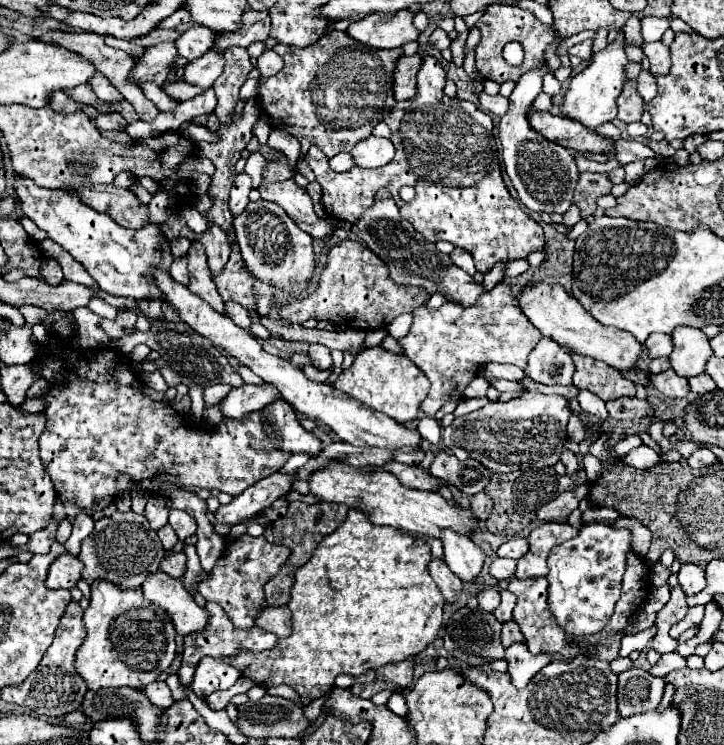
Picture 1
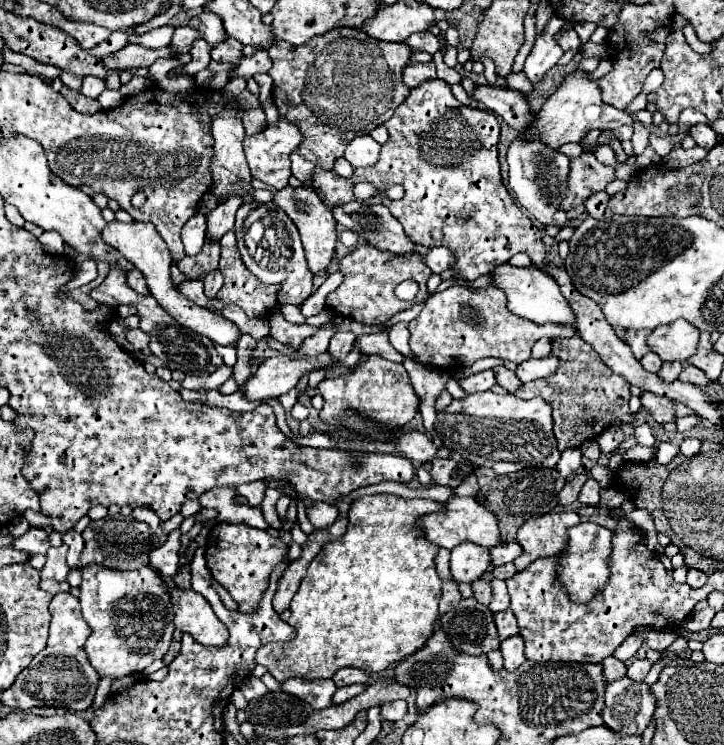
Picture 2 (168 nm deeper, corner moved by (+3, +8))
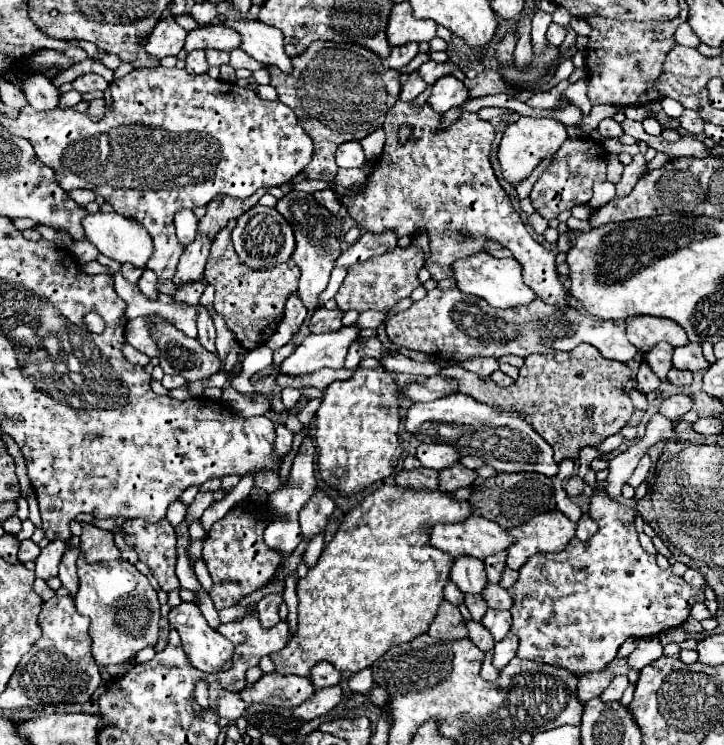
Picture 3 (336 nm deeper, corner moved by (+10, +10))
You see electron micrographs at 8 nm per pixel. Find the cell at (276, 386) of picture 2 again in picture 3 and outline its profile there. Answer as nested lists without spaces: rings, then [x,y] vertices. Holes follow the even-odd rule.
[[[356,323],[342,327],[340,331],[308,335],[302,345],[280,365],[280,373],[312,373],[324,367],[340,369],[344,367],[346,353],[350,345],[358,339],[360,327]]]

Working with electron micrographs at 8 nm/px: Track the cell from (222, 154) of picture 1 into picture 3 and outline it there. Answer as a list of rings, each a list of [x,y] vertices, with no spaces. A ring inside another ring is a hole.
[[[200,281],[200,285],[184,285],[174,293],[176,303],[186,303],[186,305],[196,305],[200,301],[200,295],[204,293],[206,281]]]

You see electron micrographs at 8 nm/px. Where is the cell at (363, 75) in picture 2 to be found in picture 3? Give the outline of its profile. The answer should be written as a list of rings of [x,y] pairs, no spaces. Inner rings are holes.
[[[314,41],[306,49],[306,53],[292,59],[292,65],[294,65],[294,71],[290,75],[280,73],[280,69],[276,69],[276,67],[266,67],[272,75],[270,85],[278,91],[278,99],[298,115],[302,129],[314,141],[314,157],[306,169],[308,177],[320,179],[320,181],[332,181],[338,171],[336,161],[334,161],[334,153],[336,153],[338,145],[342,145],[346,141],[360,141],[366,135],[370,135],[372,131],[382,127],[386,113],[398,101],[400,87],[402,87],[400,73],[394,69],[384,69],[382,59],[364,47],[344,45],[344,43],[328,45],[328,41]]]

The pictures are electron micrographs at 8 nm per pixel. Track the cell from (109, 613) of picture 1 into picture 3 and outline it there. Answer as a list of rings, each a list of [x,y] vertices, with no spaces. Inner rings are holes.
[[[82,553],[78,555],[80,589],[74,597],[78,613],[90,617],[92,655],[96,663],[118,665],[132,659],[140,649],[154,647],[158,641],[160,601],[154,587],[128,561],[88,563]]]

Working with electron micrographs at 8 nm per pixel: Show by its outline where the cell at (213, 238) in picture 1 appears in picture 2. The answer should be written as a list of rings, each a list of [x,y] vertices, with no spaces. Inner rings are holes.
[[[215,269],[213,273],[209,273],[205,277],[205,295],[207,297],[215,297],[217,291],[221,289],[221,285],[223,285],[223,275],[221,275],[219,269]]]

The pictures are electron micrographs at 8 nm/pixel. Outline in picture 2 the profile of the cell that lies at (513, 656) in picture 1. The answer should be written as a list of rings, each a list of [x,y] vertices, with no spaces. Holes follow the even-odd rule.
[[[517,635],[517,637],[511,637],[511,639],[501,641],[501,653],[503,653],[503,659],[505,659],[503,667],[507,671],[515,671],[525,661],[523,639]]]

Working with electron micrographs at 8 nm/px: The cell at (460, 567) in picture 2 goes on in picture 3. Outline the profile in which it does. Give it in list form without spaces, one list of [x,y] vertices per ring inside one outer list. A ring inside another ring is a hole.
[[[458,557],[452,565],[450,579],[456,583],[456,587],[466,595],[480,595],[484,587],[488,585],[486,569],[482,561],[476,561],[474,557]]]

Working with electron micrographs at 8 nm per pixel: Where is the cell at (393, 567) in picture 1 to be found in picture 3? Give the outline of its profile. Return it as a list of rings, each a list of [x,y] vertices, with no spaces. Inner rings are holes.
[[[382,485],[354,507],[338,527],[334,539],[324,547],[318,565],[298,581],[298,631],[280,653],[272,653],[276,671],[282,675],[304,675],[318,661],[332,663],[338,671],[362,671],[382,657],[390,647],[408,643],[428,631],[450,577],[452,557],[430,545],[430,531],[436,523],[462,523],[472,517],[472,505],[458,501],[452,493],[430,489],[406,489],[400,485]]]

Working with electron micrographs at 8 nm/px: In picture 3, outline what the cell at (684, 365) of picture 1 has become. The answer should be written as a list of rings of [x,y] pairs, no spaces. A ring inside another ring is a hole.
[[[634,315],[626,319],[626,337],[628,341],[642,353],[652,349],[658,341],[666,341],[672,347],[682,347],[688,343],[686,333],[668,319],[650,317],[650,315]]]

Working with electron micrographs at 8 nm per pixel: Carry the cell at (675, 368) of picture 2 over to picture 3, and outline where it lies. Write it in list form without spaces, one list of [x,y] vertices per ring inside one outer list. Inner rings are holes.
[[[660,341],[658,345],[654,345],[648,353],[646,353],[646,363],[650,365],[650,369],[658,375],[660,381],[666,381],[668,371],[672,369],[672,351],[674,347],[670,343]]]

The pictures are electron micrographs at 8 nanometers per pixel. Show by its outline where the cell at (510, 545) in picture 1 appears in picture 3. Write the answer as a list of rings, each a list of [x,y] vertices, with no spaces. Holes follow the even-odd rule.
[[[506,551],[504,553],[498,553],[498,555],[492,555],[488,557],[488,561],[484,561],[486,565],[486,571],[488,571],[488,581],[490,583],[500,583],[500,577],[502,577],[502,571],[506,567]]]

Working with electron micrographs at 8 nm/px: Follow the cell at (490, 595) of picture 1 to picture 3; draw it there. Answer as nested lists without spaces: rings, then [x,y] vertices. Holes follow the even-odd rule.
[[[472,595],[464,597],[464,605],[468,607],[468,611],[470,611],[474,621],[480,621],[484,617],[486,609],[488,609],[488,605],[486,605],[486,601],[482,597],[472,597]]]

